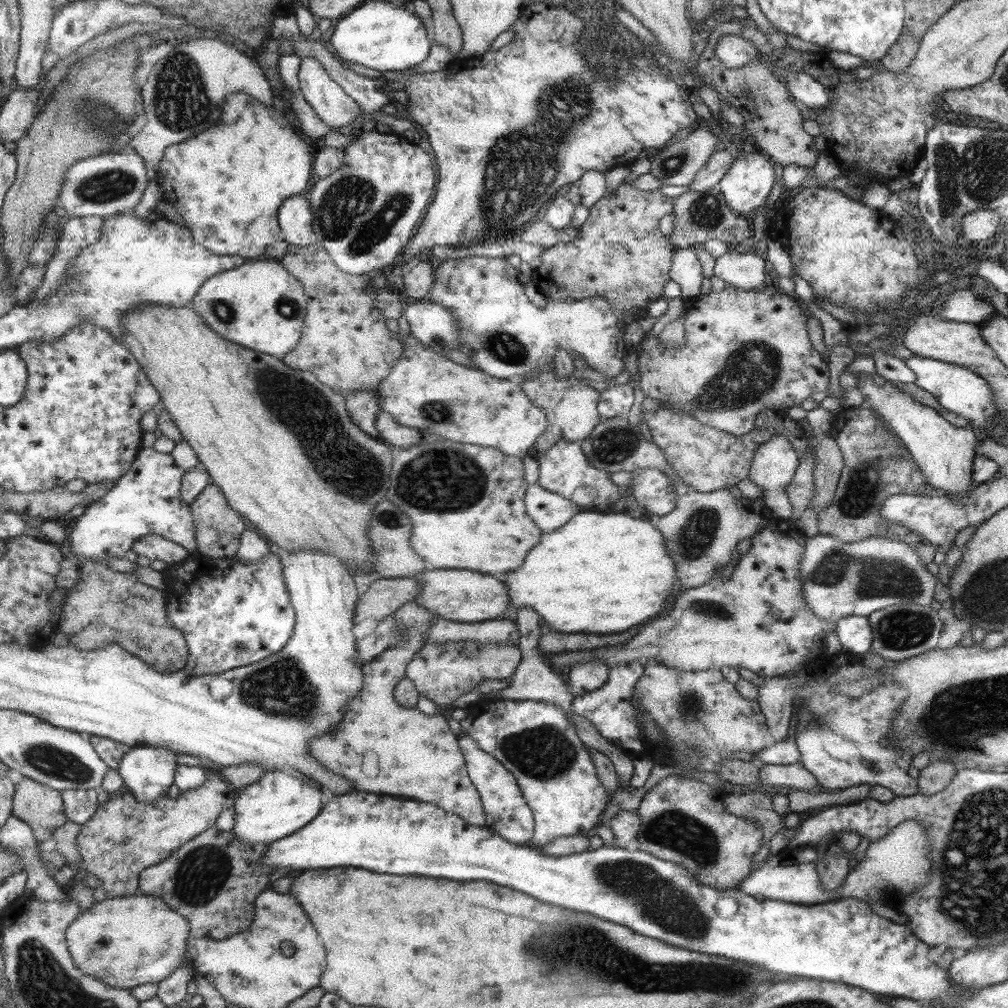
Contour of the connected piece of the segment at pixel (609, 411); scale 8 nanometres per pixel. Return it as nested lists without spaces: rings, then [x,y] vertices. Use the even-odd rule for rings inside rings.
[[[616,384],[605,389],[597,409],[602,417],[626,417],[634,404],[634,389],[626,384]]]

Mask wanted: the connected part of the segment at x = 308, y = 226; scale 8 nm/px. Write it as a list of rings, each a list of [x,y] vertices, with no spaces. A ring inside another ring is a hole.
[[[308,195],[290,196],[278,212],[282,240],[296,246],[308,246],[315,241],[313,211]]]

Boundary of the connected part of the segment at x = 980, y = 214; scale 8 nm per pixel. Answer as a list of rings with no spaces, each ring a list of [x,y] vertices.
[[[978,209],[962,217],[962,234],[970,242],[982,242],[992,238],[998,230],[998,211]]]

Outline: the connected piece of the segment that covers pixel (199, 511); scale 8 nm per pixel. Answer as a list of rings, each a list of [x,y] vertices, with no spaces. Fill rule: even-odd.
[[[208,485],[189,506],[197,522],[198,551],[210,558],[233,558],[241,545],[241,535],[250,526],[240,513],[230,507],[218,485]]]

